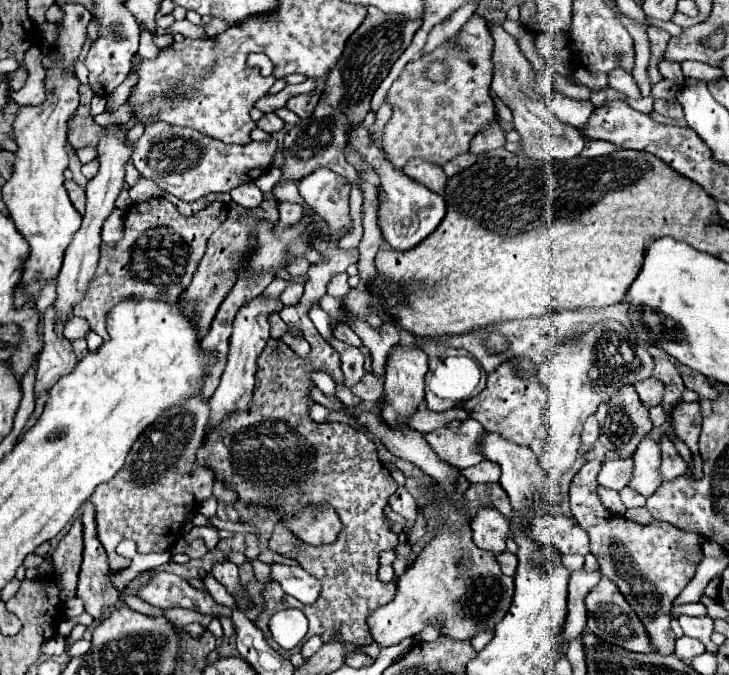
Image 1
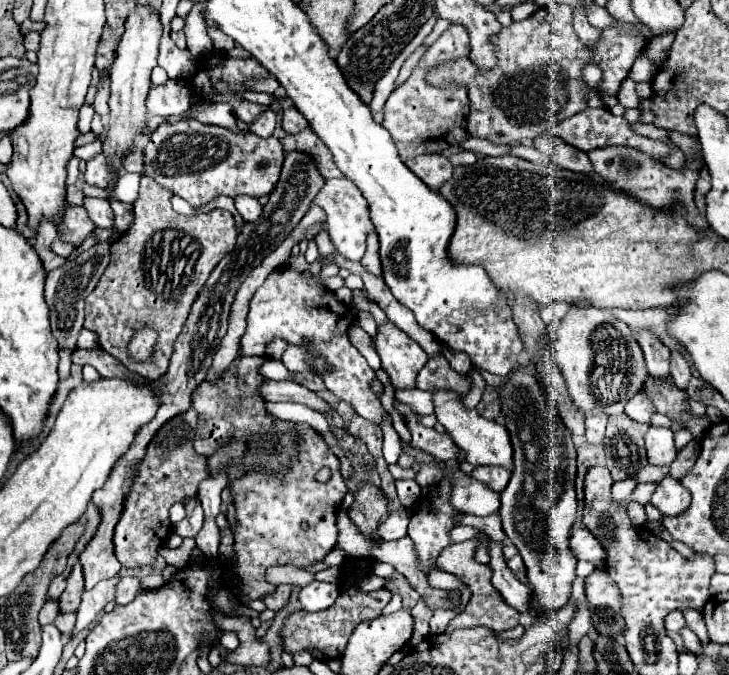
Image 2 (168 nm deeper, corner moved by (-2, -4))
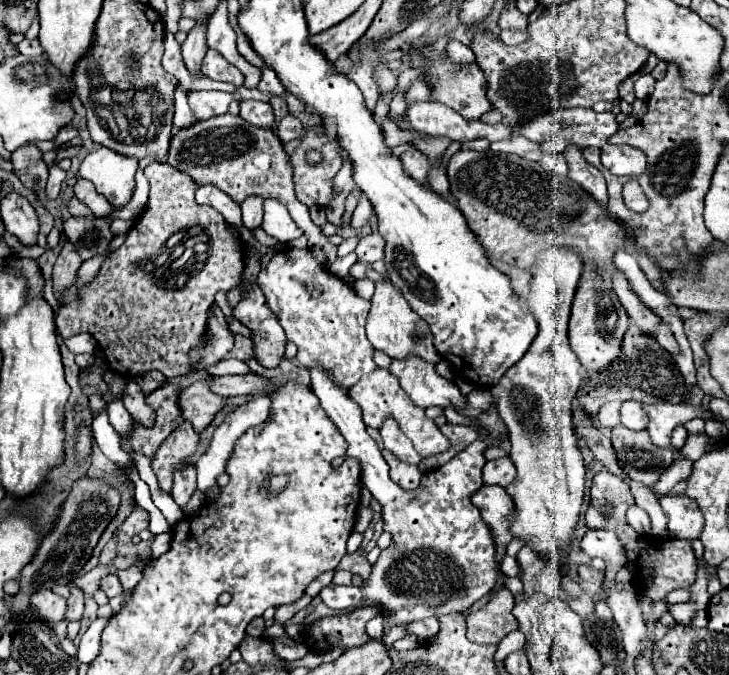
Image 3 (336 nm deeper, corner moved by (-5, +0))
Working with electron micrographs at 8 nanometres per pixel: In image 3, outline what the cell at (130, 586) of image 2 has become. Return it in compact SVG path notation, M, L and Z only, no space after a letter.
M105 576L99 582L99 590L103 590L109 598L115 598L121 594L121 582L117 576Z

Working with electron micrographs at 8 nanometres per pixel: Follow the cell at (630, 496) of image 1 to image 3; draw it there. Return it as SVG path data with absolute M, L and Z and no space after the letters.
M631 506L627 510L627 522L633 530L637 530L639 534L649 534L651 530L651 522L649 522L649 516L645 514L645 510L641 510L639 506Z

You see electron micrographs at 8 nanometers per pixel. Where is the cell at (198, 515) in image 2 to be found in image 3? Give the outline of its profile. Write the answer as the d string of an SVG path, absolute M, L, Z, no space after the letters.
M187 464L187 468L179 468L173 472L173 488L171 488L171 498L179 504L185 506L191 498L191 494L195 492L197 484L195 484L195 464Z

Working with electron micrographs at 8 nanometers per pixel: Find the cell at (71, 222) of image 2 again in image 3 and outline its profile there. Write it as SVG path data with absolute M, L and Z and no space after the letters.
M65 240L65 246L63 246L63 252L59 254L57 258L57 264L53 268L53 292L55 292L55 298L61 306L63 302L63 292L77 280L77 270L81 266L81 258L77 258L77 250L71 242Z

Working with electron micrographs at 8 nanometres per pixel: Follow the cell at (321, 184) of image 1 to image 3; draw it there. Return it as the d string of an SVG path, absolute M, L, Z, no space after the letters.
M373 231L359 240L355 254L359 262L377 262L384 258L384 248L384 239L377 231Z

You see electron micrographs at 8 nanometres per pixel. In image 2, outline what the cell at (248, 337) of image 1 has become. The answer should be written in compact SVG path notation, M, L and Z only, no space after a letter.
M278 268L274 270L266 282L256 290L256 294L250 300L250 310L246 316L246 332L240 338L240 354L244 356L260 356L266 354L268 342L272 342L276 336L284 340L294 340L296 344L304 344L302 338L310 338L314 348L326 356L328 364L334 368L326 374L312 368L312 372L320 374L326 380L326 386L340 398L346 400L362 418L380 424L382 420L382 406L378 398L370 392L370 382L376 378L374 370L368 366L366 358L350 344L348 340L348 328L354 320L354 314L336 300L332 290L310 286L304 282L304 276L290 268Z

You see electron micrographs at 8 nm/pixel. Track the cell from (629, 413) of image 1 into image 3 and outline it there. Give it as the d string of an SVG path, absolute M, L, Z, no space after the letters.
M615 426L611 430L611 442L627 476L649 488L657 482L661 470L667 470L675 460L675 450L655 446L647 430L633 432L625 426Z

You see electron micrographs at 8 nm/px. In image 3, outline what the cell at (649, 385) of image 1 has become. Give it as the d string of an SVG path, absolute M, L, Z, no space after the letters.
M623 402L621 424L629 430L645 430L647 414L643 412L643 404L641 402Z

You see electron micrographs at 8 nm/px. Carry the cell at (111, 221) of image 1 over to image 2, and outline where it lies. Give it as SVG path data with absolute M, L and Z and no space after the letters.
M84 198L84 208L88 210L88 216L92 218L92 222L100 228L106 228L112 232L112 238L120 236L120 230L114 228L114 214L110 208L110 202L106 202L104 198Z

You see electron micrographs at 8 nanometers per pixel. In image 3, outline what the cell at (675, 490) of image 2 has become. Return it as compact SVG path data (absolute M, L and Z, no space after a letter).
M661 496L661 508L669 518L671 538L683 540L699 538L705 520L697 502L693 502L687 496Z

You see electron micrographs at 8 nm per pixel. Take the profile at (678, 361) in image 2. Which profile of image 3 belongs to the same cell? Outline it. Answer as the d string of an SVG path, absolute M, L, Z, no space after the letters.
M661 322L661 324L657 326L655 338L657 338L657 342L659 342L667 352L671 352L673 356L677 356L679 346L677 346L677 340L675 340L675 336L673 336L673 332L671 332L671 328L669 328L667 324L663 324L663 322Z

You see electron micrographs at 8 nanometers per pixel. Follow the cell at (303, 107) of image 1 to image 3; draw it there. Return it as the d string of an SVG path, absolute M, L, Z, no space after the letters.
M287 114L287 116L279 122L279 126L277 126L277 136L279 136L279 140L281 140L283 144L285 144L285 142L291 142L291 140L295 140L295 138L301 138L303 132L305 132L303 124L301 124L295 116L291 116L291 114Z

